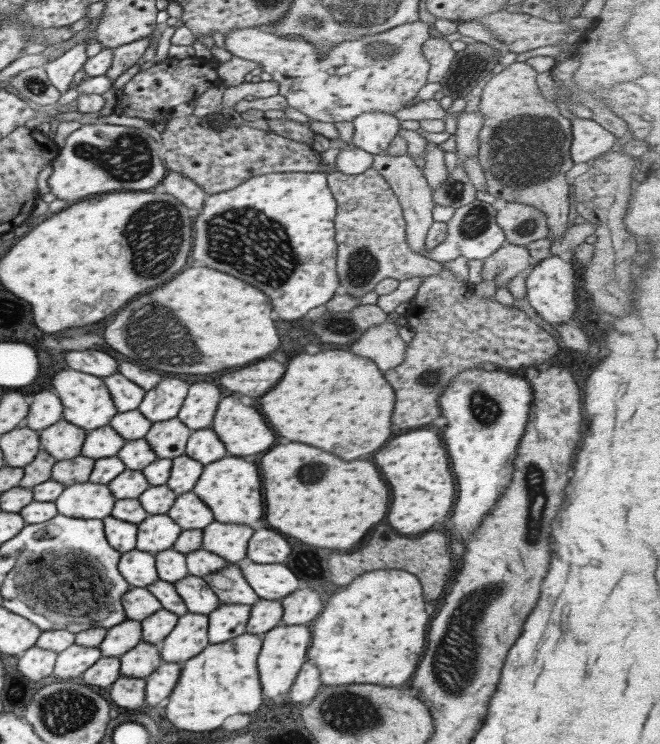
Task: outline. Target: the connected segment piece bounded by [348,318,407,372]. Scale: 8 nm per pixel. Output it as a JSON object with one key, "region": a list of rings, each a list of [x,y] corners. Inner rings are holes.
{"region":[[[387,318],[382,324],[369,328],[364,334],[350,344],[350,352],[368,356],[376,366],[386,372],[396,368],[405,359],[407,343],[398,333],[398,324]]]}

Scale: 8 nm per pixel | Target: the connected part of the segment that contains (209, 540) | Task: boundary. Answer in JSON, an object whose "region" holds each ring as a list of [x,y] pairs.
{"region":[[[214,521],[203,528],[201,548],[225,558],[229,563],[247,562],[248,540],[252,538],[252,528],[246,524],[222,524]]]}

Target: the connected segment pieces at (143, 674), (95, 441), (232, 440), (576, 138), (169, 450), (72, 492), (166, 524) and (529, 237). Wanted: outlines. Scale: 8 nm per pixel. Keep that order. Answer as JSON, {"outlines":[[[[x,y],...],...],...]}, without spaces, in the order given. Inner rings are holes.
{"outlines":[[[[140,641],[132,650],[123,654],[119,674],[130,678],[146,678],[150,676],[164,660],[159,653],[159,646]]],[[[107,424],[88,431],[82,445],[81,455],[95,461],[100,458],[117,456],[118,451],[125,445],[125,442],[126,440]]],[[[232,396],[218,404],[210,428],[225,444],[229,455],[240,458],[266,452],[276,442],[276,436],[266,426],[262,414],[242,406]]],[[[577,118],[571,121],[573,141],[571,142],[571,159],[579,162],[591,162],[604,153],[615,149],[621,141],[614,133],[606,130],[592,119]]],[[[177,416],[170,420],[152,423],[145,439],[157,458],[173,460],[185,454],[185,448],[193,433]]],[[[88,481],[65,487],[54,504],[59,514],[70,516],[70,518],[103,520],[111,516],[116,501],[117,499],[106,484]]],[[[168,514],[150,515],[137,525],[137,541],[135,548],[142,552],[157,552],[173,548],[183,531]]],[[[510,202],[497,211],[496,218],[509,244],[527,247],[531,242],[550,237],[545,214],[529,204]]]]}

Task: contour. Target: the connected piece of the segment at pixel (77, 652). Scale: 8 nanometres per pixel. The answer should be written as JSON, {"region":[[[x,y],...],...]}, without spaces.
{"region":[[[74,643],[70,648],[57,653],[54,676],[68,681],[70,678],[78,678],[88,668],[94,666],[101,657],[101,650],[98,646],[82,646]]]}

